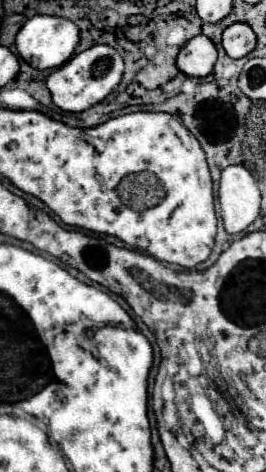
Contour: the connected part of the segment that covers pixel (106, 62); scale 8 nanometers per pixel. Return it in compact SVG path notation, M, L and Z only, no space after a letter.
M108 44L92 46L80 54L76 54L72 60L68 60L64 66L56 68L48 76L48 90L52 92L54 102L66 110L66 112L82 112L90 106L102 102L118 84L124 74L124 60L122 56Z

